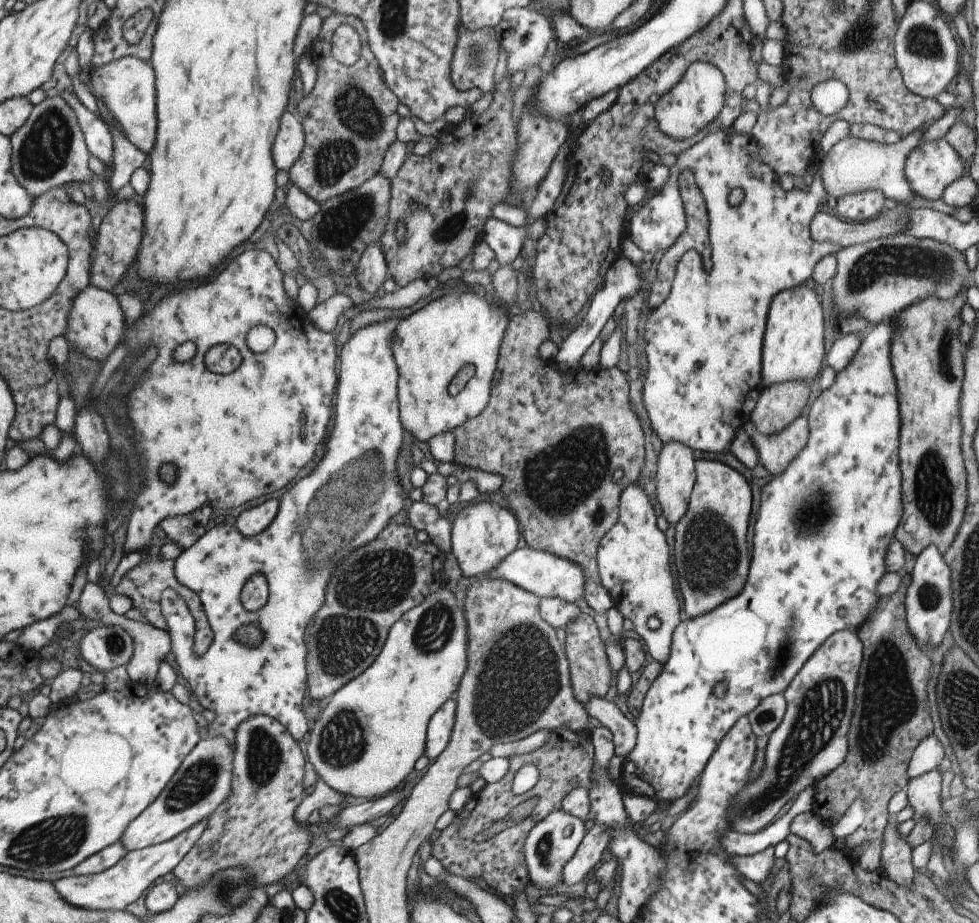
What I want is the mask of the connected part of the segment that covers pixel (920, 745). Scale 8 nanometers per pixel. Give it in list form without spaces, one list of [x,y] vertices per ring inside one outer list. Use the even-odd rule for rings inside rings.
[[[931,732],[917,743],[910,754],[909,764],[906,768],[908,780],[936,769],[942,758],[943,748],[941,743]]]

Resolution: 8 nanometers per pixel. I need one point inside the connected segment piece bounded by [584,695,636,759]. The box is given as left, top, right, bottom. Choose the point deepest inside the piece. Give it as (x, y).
(623, 732)

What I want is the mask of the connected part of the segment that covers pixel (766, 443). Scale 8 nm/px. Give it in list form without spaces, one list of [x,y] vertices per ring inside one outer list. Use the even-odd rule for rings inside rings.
[[[805,416],[794,418],[783,430],[772,435],[762,435],[751,422],[743,426],[758,454],[758,463],[769,476],[781,474],[808,439],[808,420]]]

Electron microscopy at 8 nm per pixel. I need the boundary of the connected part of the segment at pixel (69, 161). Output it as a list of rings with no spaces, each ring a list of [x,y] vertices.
[[[59,94],[55,95],[54,97],[45,97],[39,104],[32,105],[28,119],[10,136],[10,145],[12,148],[12,153],[10,156],[10,169],[13,173],[13,176],[15,177],[15,180],[17,181],[17,184],[19,186],[22,186],[24,188],[24,191],[27,192],[27,194],[30,197],[38,197],[40,194],[43,194],[46,190],[55,188],[55,187],[61,187],[62,184],[68,183],[68,182],[83,182],[88,181],[92,191],[93,191],[93,199],[97,201],[98,203],[102,203],[104,200],[106,200],[107,196],[109,195],[108,192],[108,182],[107,179],[103,177],[97,177],[94,176],[89,169],[87,168],[87,158],[90,156],[89,151],[86,149],[86,144],[84,143],[84,138],[77,120],[77,117],[75,116],[75,113],[73,110],[71,110],[71,107],[64,101]]]

